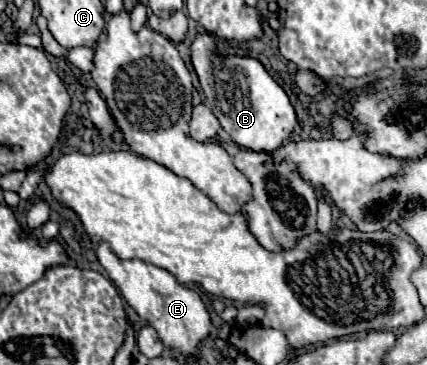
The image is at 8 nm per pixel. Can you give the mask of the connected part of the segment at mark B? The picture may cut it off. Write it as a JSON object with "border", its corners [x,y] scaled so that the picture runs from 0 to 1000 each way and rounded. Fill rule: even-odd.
{"border":[[[487,88],[459,93],[445,142],[450,181],[464,203],[487,296],[557,400],[600,416],[642,416],[665,384],[679,378],[693,345],[693,307],[674,258],[628,203],[609,164],[585,153],[520,153],[511,142],[506,99]]]}

